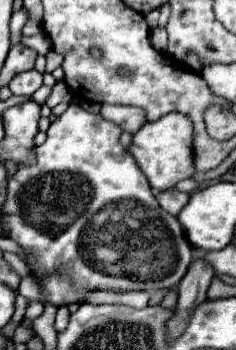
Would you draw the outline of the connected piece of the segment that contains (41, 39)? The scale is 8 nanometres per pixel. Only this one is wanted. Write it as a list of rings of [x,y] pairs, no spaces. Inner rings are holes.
[[[40,32],[40,34],[36,34],[36,36],[22,38],[22,44],[28,46],[28,48],[34,48],[34,50],[36,50],[38,54],[42,54],[42,56],[46,56],[46,54],[50,52],[50,38],[48,38],[44,32]]]

